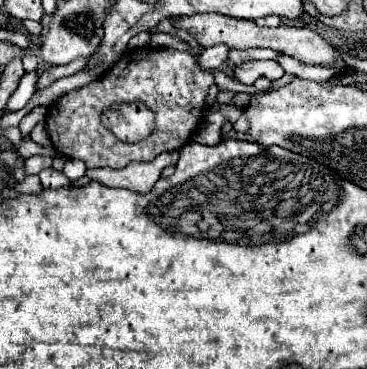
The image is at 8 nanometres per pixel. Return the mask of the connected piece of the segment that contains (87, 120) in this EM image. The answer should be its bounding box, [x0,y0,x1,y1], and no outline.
[47,48,211,170]

